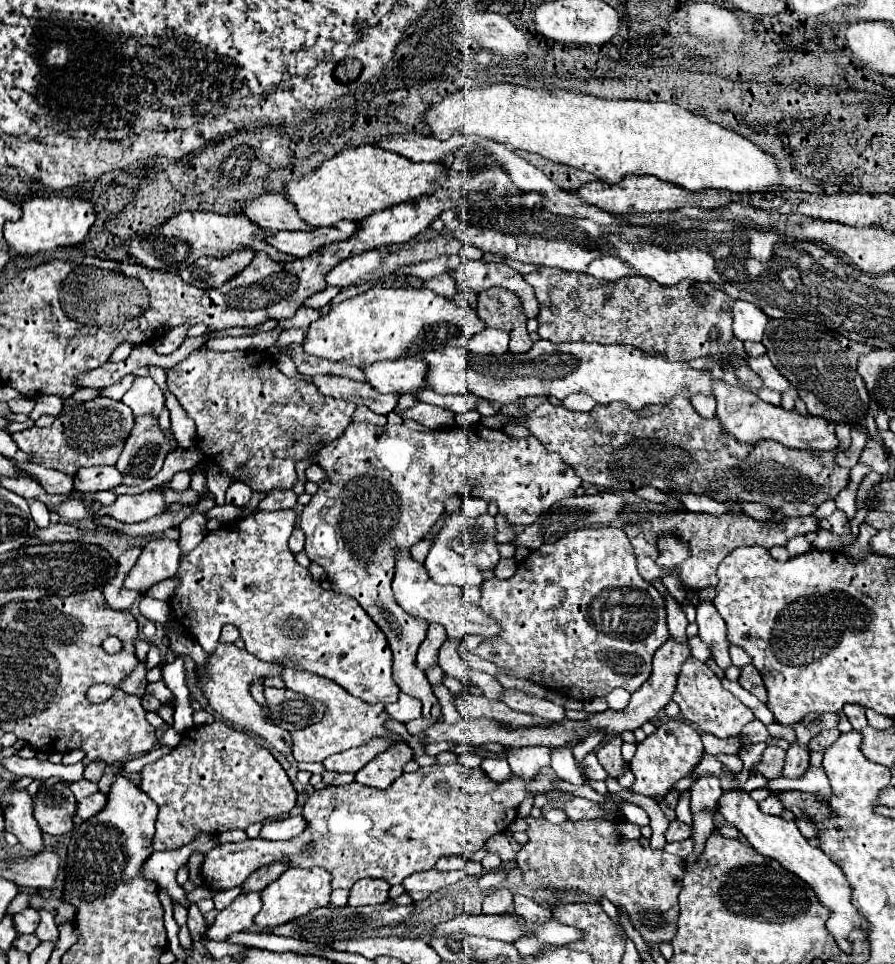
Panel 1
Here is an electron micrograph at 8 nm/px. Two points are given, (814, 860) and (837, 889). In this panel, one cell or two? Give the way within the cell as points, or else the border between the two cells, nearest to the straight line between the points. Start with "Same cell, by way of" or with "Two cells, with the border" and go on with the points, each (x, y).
Same cell, by way of (820, 882)

